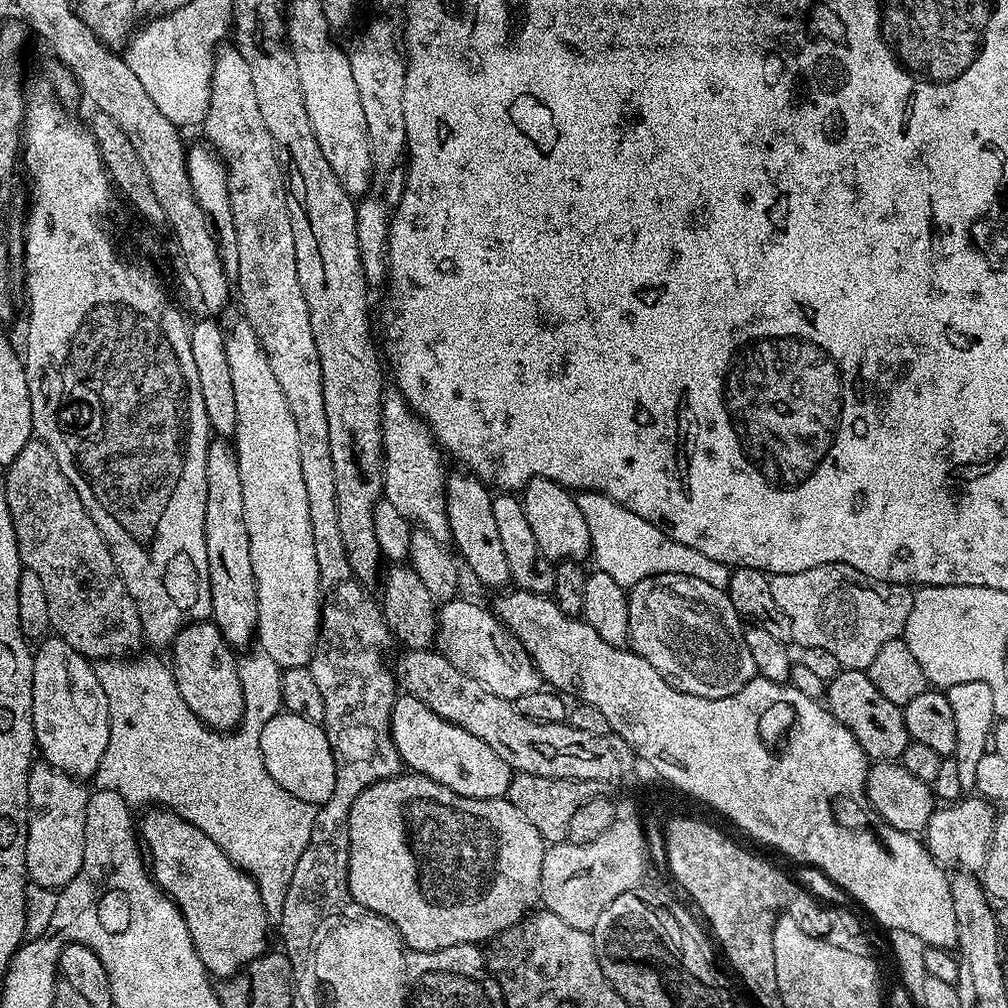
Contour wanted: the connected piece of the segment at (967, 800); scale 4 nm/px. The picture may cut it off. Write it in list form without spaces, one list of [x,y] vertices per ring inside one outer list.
[[[968,794],[947,806],[937,807],[928,827],[922,833],[928,845],[928,852],[936,860],[941,862],[949,860],[952,864],[960,864],[956,866],[961,869],[973,874],[979,873],[992,845],[997,815],[993,801],[985,800],[979,794]]]

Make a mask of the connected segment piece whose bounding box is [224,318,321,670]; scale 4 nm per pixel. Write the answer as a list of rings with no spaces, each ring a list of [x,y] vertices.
[[[247,319],[240,321],[231,329],[227,329],[226,362],[230,362],[230,378],[234,382],[234,402],[238,402],[238,426],[234,437],[234,447],[238,458],[238,475],[242,477],[242,506],[246,514],[246,530],[250,534],[250,562],[254,566],[254,582],[258,590],[258,633],[259,651],[265,652],[281,670],[286,668],[302,668],[309,663],[315,650],[316,640],[320,634],[320,579],[318,578],[318,558],[314,558],[314,534],[310,526],[310,502],[306,502],[306,482],[302,478],[302,461],[298,451],[298,429],[294,426],[294,414],[290,414],[290,402],[286,402],[286,394],[282,394],[282,386],[278,386],[278,378],[274,378],[274,370],[270,370],[270,362],[266,358],[260,337],[248,323]]]

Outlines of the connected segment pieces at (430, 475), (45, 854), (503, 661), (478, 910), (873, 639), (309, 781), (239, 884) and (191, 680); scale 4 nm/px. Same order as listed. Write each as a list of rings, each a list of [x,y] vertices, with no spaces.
[[[398,390],[384,393],[382,406],[382,440],[384,442],[384,490],[383,499],[388,500],[409,522],[415,522],[438,542],[451,541],[450,522],[446,518],[446,498],[444,492],[446,471],[440,461],[438,447],[428,424],[410,407]]]
[[[33,763],[28,771],[28,833],[26,834],[26,870],[28,880],[38,886],[59,890],[64,888],[78,870],[82,870],[82,854],[86,846],[86,806],[89,789],[83,788],[81,781],[68,776],[52,764]]]
[[[445,600],[436,614],[435,647],[462,674],[474,678],[490,694],[515,701],[522,694],[534,694],[542,686],[540,672],[522,642],[500,620],[491,607],[483,608],[472,600]]]
[[[397,774],[384,780],[376,780],[358,794],[350,806],[348,815],[348,833],[350,850],[348,851],[348,893],[372,912],[386,918],[397,931],[400,939],[414,952],[433,952],[446,946],[487,942],[502,930],[514,926],[537,907],[540,900],[540,879],[542,878],[542,860],[546,841],[538,829],[506,798],[466,798],[446,786],[431,780],[429,776],[419,774]]]
[[[824,563],[810,570],[796,571],[794,574],[772,576],[769,579],[770,592],[774,602],[789,618],[789,633],[800,648],[821,647],[834,654],[843,669],[867,671],[878,650],[890,641],[903,635],[910,606],[913,605],[913,591],[903,584],[884,584],[881,580],[871,580],[845,563]]]
[[[281,710],[266,722],[266,726],[262,726],[260,745],[266,770],[270,770],[270,778],[274,778],[282,790],[290,790],[290,794],[294,794],[294,798],[302,798],[302,802],[317,806],[327,802],[334,791],[334,754],[328,735],[317,721]]]
[[[152,806],[144,817],[138,820],[138,836],[146,849],[146,860],[150,865],[150,875],[156,885],[175,900],[184,915],[184,921],[194,942],[194,950],[198,950],[198,958],[202,958],[205,973],[216,976],[232,976],[236,971],[247,969],[254,958],[258,958],[266,950],[264,944],[268,940],[270,921],[262,906],[262,898],[258,894],[258,886],[241,868],[217,846],[198,826],[186,822],[178,814],[166,808]]]
[[[216,623],[187,624],[172,641],[171,652],[172,677],[176,679],[178,694],[182,694],[186,706],[190,706],[196,717],[209,728],[218,732],[235,728],[244,713],[242,682],[236,669],[238,656],[232,653],[235,652],[233,645],[226,642]]]

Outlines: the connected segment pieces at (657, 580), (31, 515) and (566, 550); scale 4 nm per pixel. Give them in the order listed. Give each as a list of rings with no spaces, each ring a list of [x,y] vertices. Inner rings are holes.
[[[660,573],[642,578],[627,589],[627,594],[631,651],[646,658],[646,662],[650,662],[650,666],[654,666],[654,670],[661,672],[678,690],[702,698],[726,698],[738,694],[746,682],[757,679],[753,655],[744,637],[745,625],[740,625],[742,617],[736,611],[733,597],[725,589],[715,589],[686,574]]]
[[[33,438],[5,472],[2,483],[6,486],[20,563],[42,581],[51,631],[92,662],[135,653],[145,638],[134,598],[122,582],[94,518],[82,506],[78,490],[62,474],[52,451]]]
[[[535,476],[522,489],[522,503],[526,519],[530,522],[530,530],[534,530],[534,542],[538,542],[538,550],[543,559],[553,562],[584,562],[589,559],[592,550],[589,527],[578,508],[576,496],[569,489],[560,487],[553,480]]]

